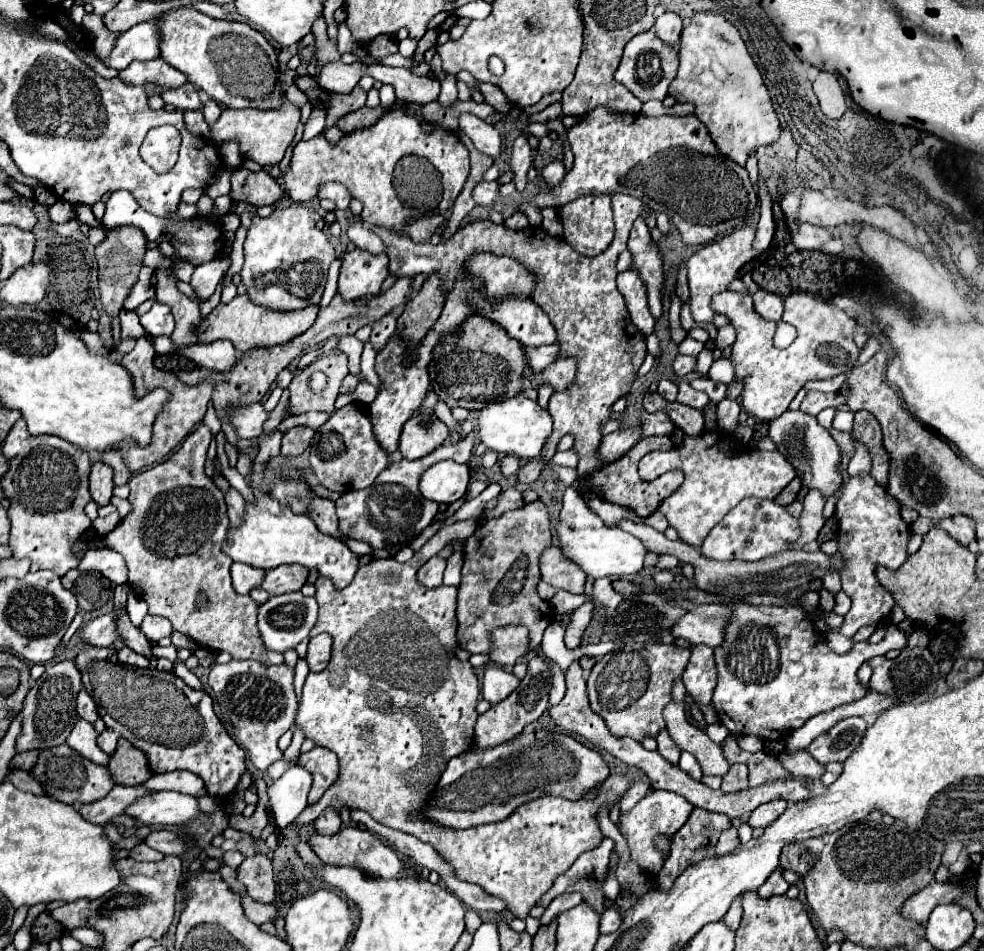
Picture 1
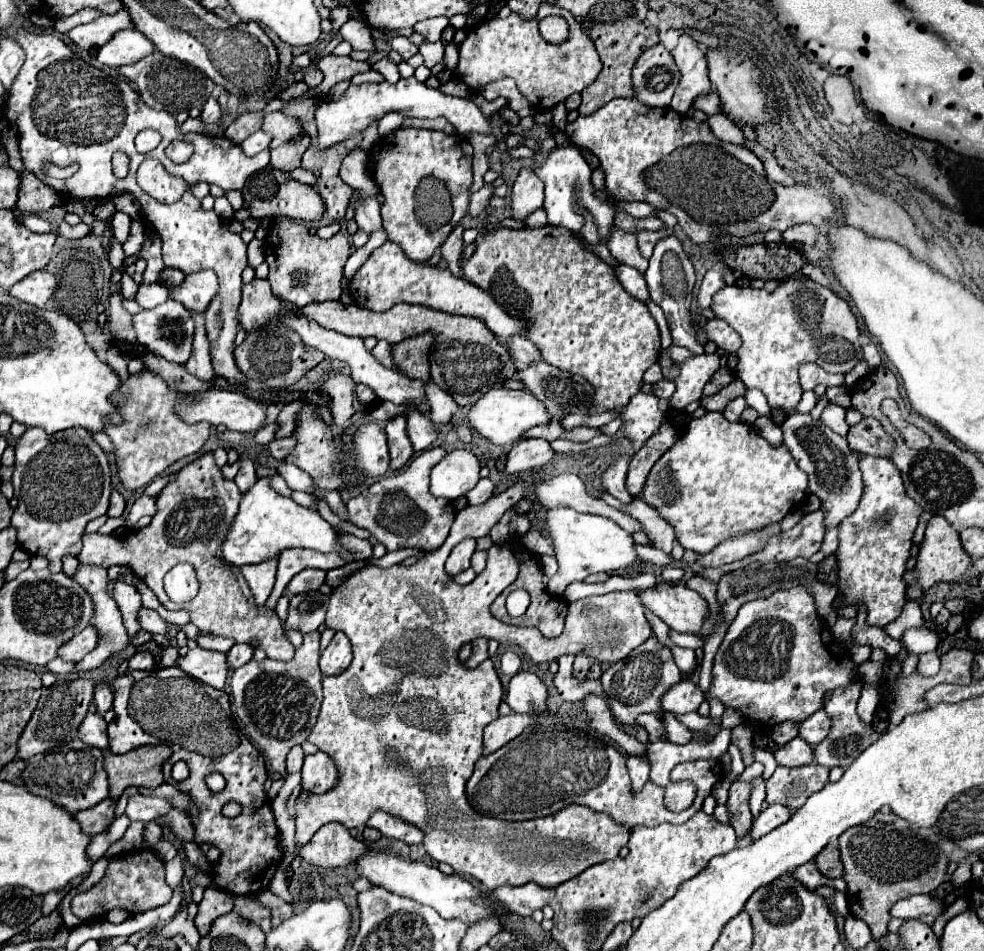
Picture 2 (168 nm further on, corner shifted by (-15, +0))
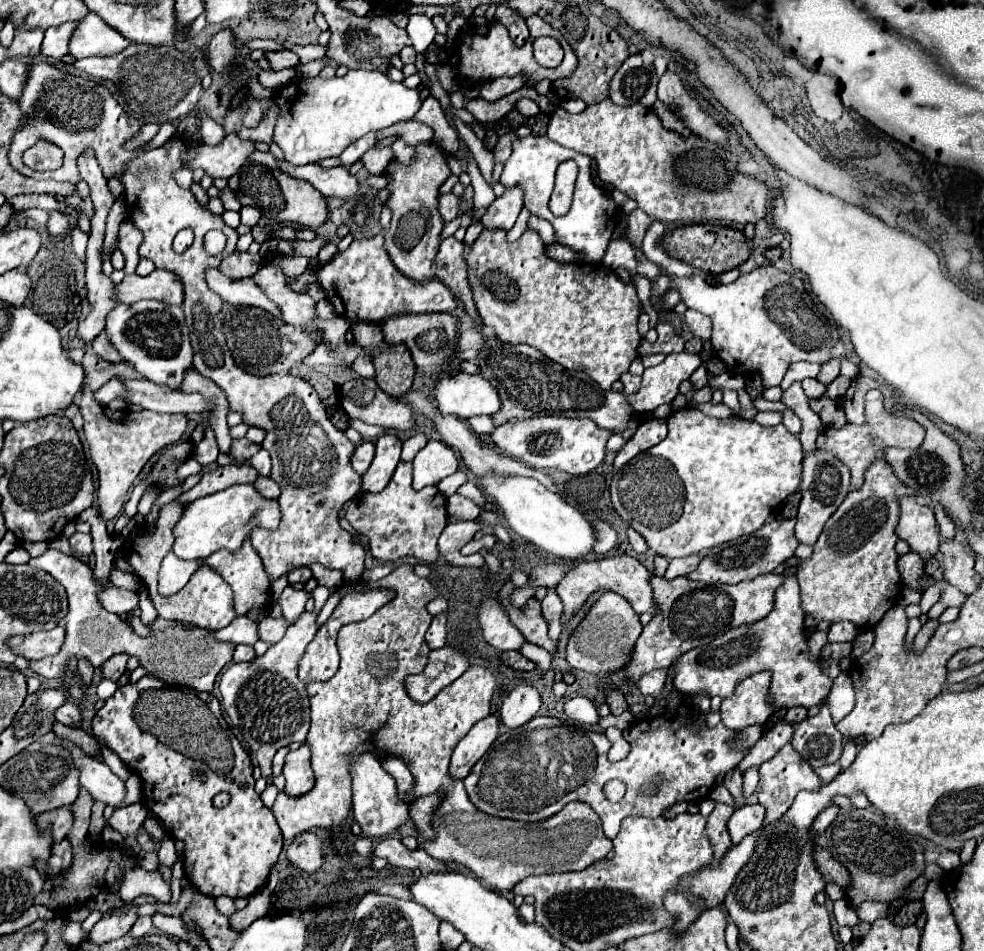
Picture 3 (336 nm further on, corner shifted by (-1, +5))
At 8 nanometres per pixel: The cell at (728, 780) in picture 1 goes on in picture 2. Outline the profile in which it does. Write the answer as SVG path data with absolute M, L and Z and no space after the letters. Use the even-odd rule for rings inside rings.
M741 780L733 782L729 788L729 800L727 800L729 824L735 828L739 840L749 832L753 822L753 816L749 812L749 792L751 792L751 784Z

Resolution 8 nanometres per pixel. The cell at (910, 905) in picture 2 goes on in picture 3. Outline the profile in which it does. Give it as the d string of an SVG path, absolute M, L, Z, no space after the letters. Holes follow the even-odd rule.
M865 901L859 905L857 909L857 915L861 921L867 921L867 923L873 923L875 919L883 917L883 915L889 915L889 903L877 903L877 901Z

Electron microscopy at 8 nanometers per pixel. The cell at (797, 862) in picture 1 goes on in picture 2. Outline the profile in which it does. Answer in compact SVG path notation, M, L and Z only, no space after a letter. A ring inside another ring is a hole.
M829 842L823 852L817 854L817 868L823 876L827 878L841 878L843 876L843 862L839 856L839 848L837 842Z

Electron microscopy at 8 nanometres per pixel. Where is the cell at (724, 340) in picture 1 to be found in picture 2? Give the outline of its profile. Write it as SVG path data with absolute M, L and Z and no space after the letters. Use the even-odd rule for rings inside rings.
M711 318L705 322L705 336L707 340L715 342L717 348L727 350L727 352L737 352L741 346L739 334L727 322L717 320L717 318Z

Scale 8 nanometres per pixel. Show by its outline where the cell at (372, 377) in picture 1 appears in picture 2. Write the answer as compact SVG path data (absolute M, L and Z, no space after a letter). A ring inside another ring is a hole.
M426 382L425 386L427 386L427 396L429 396L429 402L433 404L433 414L431 414L431 422L435 424L435 426L443 426L443 424L447 424L451 418L453 418L453 414L457 412L457 404L455 404L455 400L449 396L449 394L445 394L443 390L439 390L437 385L433 382Z

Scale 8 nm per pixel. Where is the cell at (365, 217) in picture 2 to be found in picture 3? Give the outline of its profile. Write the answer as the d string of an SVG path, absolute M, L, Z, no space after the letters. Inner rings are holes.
M279 161L279 167L293 177L309 181L325 197L337 197L349 201L359 193L357 179L343 167L335 167L335 169L321 169L319 165L293 167L287 161Z

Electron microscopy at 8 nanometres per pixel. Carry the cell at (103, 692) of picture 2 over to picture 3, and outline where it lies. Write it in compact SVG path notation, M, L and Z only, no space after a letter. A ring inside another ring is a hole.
M79 661L77 673L79 673L79 677L81 677L81 683L83 683L85 687L89 687L89 685L91 685L91 679L93 679L93 665L91 665L89 661Z

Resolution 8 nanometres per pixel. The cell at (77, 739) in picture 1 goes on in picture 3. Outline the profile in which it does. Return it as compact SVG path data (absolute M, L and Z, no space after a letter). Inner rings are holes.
M67 701L65 705L61 705L61 707L57 709L55 719L57 719L59 723L67 725L67 727L79 727L79 725L81 725L81 721L83 721L79 707L77 707L75 703L71 703L71 701Z

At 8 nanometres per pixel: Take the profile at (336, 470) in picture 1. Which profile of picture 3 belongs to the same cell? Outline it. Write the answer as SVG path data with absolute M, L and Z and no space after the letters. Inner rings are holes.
M363 441L355 453L353 453L353 469L357 469L357 473L365 473L373 461L373 455L375 455L375 445L371 441Z

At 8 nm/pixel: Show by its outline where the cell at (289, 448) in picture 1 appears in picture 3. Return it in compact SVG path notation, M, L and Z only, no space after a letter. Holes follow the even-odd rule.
M237 439L237 441L233 441L233 453L231 453L231 457L235 459L235 461L239 461L239 463L243 463L243 461L249 461L257 451L261 449L261 445L257 445L257 443L251 443L249 439Z

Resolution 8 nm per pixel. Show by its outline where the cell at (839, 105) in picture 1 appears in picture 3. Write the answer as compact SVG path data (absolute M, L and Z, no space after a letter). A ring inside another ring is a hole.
M815 73L805 83L805 89L807 89L809 103L811 103L817 117L831 121L831 123L841 117L843 105L841 105L841 99L839 99L839 81L835 77Z

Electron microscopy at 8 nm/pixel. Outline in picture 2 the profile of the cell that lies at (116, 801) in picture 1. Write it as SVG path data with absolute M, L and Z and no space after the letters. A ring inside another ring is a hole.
M105 798L103 802L99 802L93 808L75 812L73 818L79 822L79 826L81 826L81 830L85 834L95 836L95 834L103 832L115 820L115 802L109 800L109 798Z

